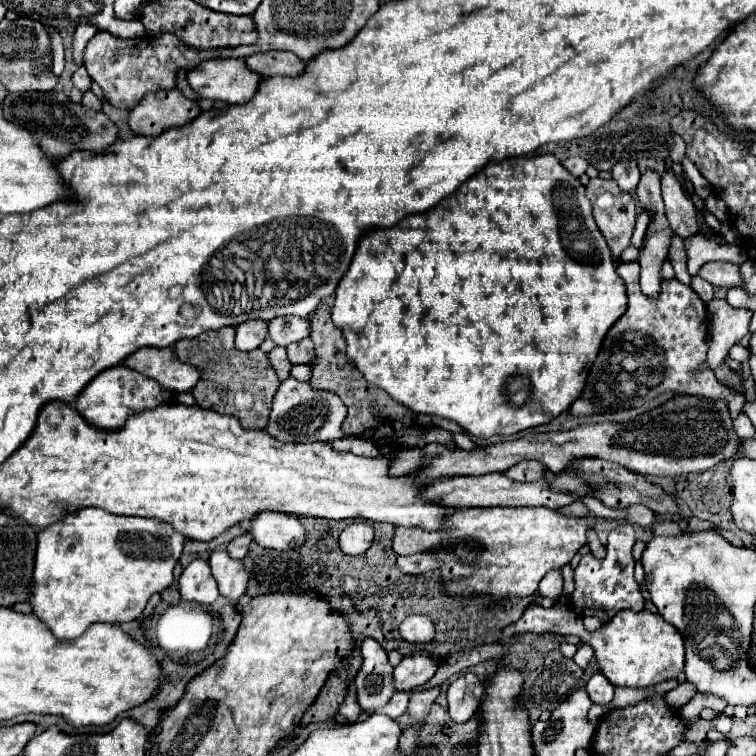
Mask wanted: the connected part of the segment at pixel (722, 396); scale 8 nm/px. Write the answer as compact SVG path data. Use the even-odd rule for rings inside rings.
M624 262L618 266L624 280L628 308L608 330L604 344L590 366L584 390L570 406L570 416L612 414L616 408L644 406L664 392L700 396L710 402L726 402L730 414L744 410L744 398L732 388L720 384L706 364L708 352L708 310L702 298L680 280L664 280L658 298L642 294L638 278L640 264Z

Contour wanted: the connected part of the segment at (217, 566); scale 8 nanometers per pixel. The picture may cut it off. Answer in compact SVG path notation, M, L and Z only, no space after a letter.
M216 550L210 556L210 568L212 576L218 582L218 590L224 598L228 598L232 604L240 600L240 596L246 594L248 584L248 572L244 570L240 560L232 560L224 550Z

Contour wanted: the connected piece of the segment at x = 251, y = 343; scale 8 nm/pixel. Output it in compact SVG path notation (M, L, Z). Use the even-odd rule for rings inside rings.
M248 320L236 326L236 348L238 350L252 350L262 344L266 338L266 322L264 320Z

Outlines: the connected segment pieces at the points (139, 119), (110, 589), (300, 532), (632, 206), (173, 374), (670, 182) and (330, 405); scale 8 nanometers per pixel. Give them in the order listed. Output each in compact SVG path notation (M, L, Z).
M178 88L148 92L128 116L128 126L134 134L158 136L168 128L184 126L200 114L194 100L186 98Z
M82 508L72 514L64 514L60 522L44 528L38 534L34 576L32 576L32 594L30 606L34 616L58 638L74 640L84 634L84 630L94 622L132 622L136 620L148 598L156 592L168 588L174 580L174 566L184 548L184 536L166 522L140 518L140 516L116 516L100 508Z
M258 512L250 518L248 534L262 548L290 550L304 542L304 526L298 516L284 512Z
M594 178L586 186L586 196L594 208L594 220L604 234L614 260L630 246L636 224L636 200L622 192L614 180Z
M140 348L122 364L172 392L188 392L200 378L200 372L194 366L180 362L172 348Z
M666 170L662 176L662 198L666 204L666 216L670 228L676 236L688 238L696 234L696 208L686 196L682 184L674 178L672 170Z
M286 378L276 394L270 410L266 432L280 442L332 442L342 438L340 424L346 418L346 406L342 400L326 390L310 390L306 382L296 378Z

